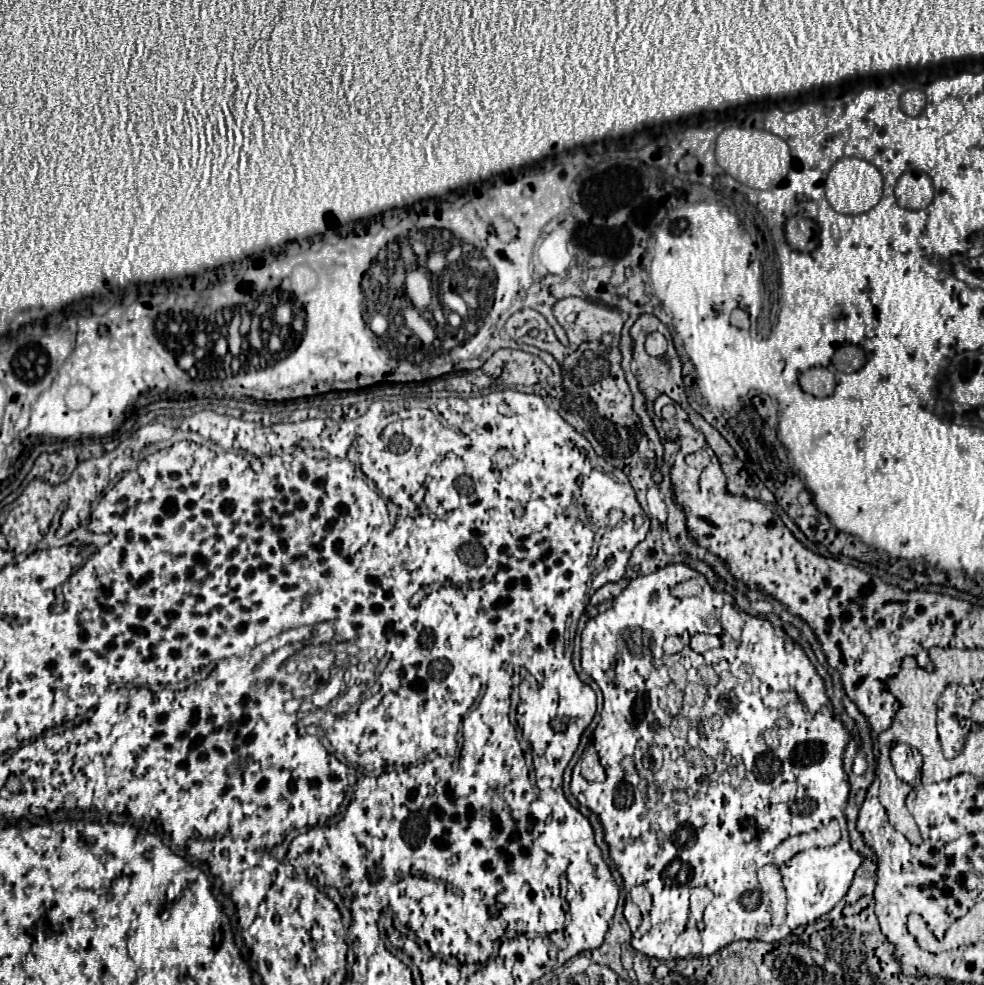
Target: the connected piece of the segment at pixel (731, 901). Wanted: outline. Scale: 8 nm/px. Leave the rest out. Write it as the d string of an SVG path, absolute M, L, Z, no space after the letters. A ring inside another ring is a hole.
M668 564L668 566L664 566L664 568L660 568L660 570L656 570L656 572L652 572L652 574L648 574L648 576L638 576L638 578L634 578L634 580L630 580L630 584L618 594L618 598L614 600L614 604L612 604L612 608L608 608L606 612L602 612L602 614L598 614L598 618L594 616L592 620L588 620L588 624L586 624L586 628L584 628L584 632L582 632L582 668L584 668L584 672L588 672L592 678L594 678L594 682L600 686L600 690L602 690L602 694L604 694L604 708L602 708L602 714L600 714L600 722L598 722L598 726L596 726L596 730L594 730L594 736L592 736L592 744L586 747L585 755L584 752L581 757L581 773L583 776L572 776L572 784L570 784L570 790L572 790L572 794L578 798L578 802L582 804L582 806L588 806L594 814L598 814L598 818L600 818L600 822L602 822L602 826L604 826L604 838L606 838L606 842L608 842L608 846L610 846L610 858L614 860L614 864L618 866L618 872L620 872L620 876L622 876L622 880L624 880L624 890L630 894L630 888L634 888L636 884L644 884L648 890L650 890L650 894L652 894L652 900L654 900L654 906L652 906L652 930L648 932L648 934L644 934L644 936L640 936L638 934L638 926L640 926L640 912L636 912L636 906L632 906L630 904L630 898L626 900L626 910L624 910L624 916L626 916L626 920L628 920L628 924L630 924L630 928L632 928L632 946L638 950L638 952L642 952L642 954L646 954L646 956L656 956L658 960L668 960L670 958L670 948L672 948L672 944L676 942L676 938L686 930L686 924L688 924L688 916L690 916L690 890L692 888L710 888L712 892L714 892L714 898L710 900L710 904L706 906L706 910L704 910L704 916L702 916L702 926L696 926L696 930L700 932L700 936L702 936L702 942L704 942L704 948L702 948L702 952L700 952L700 956L710 956L710 954L714 954L714 952L718 952L718 950L722 950L722 948L726 948L728 944L732 944L732 942L736 942L736 940L762 940L762 942L776 942L776 940L782 940L782 938L786 938L794 928L798 928L798 926L802 926L802 924L808 924L808 922L814 922L816 918L820 918L822 914L826 914L826 912L830 912L842 898L844 898L844 894L848 892L848 888L850 888L850 884L852 884L852 876L854 876L854 872L856 872L856 868L860 868L860 864L864 862L864 856L860 856L858 852L854 852L852 850L852 846L850 846L850 840L848 840L848 828L846 828L846 816L844 816L844 810L846 810L846 804L848 804L848 796L850 796L850 780L848 780L848 774L846 774L846 770L844 770L844 750L846 750L846 746L850 744L850 740L852 740L852 732L842 724L842 720L838 720L836 716L834 716L834 706L832 706L832 702L830 702L830 698L826 696L826 684L824 684L824 678L816 672L816 668L812 666L812 662L808 660L808 656L804 654L804 650L802 650L802 646L798 644L796 646L796 642L782 630L782 628L778 628L778 626L774 626L770 620L766 620L766 618L759 618L751 616L748 619L748 622L744 624L743 629L743 620L741 615L736 607L735 604L725 604L722 607L721 612L721 626L723 629L730 634L730 636L734 639L740 639L740 642L736 644L732 644L732 642L724 642L724 644L720 644L719 641L722 640L722 636L717 637L708 634L696 634L692 636L692 632L688 632L688 628L686 628L686 624L692 624L692 604L696 604L696 602L700 602L700 604L716 604L716 592L710 588L710 584L708 584L708 580L700 574L700 572L696 572L694 568L690 568L688 564ZM620 660L620 680L616 680L616 662ZM622 716L624 716L624 722L628 724L628 726L632 726L632 728L624 728L622 726ZM766 844L779 844L776 849L774 850L774 860L773 866L778 865L780 862L785 862L791 859L794 855L796 855L796 860L790 860L788 864L786 864L786 872L784 872L784 894L786 894L786 906L784 906L784 914L782 916L776 916L776 912L774 912L774 906L772 906L772 902L768 900L768 898L764 898L764 894L762 894L762 890L772 890L772 889L760 889L760 882L758 882L758 878L760 880L760 868L765 866L761 869L762 872L762 879L764 881L764 885L768 880L774 880L775 878L771 871L773 870L773 866L766 867Z

